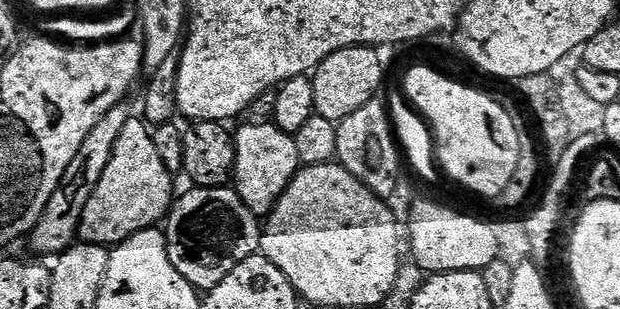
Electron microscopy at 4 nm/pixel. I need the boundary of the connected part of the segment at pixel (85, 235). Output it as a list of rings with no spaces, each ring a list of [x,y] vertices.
[[[132,116],[125,124],[121,136],[117,136],[117,144],[113,144],[109,164],[101,180],[97,180],[85,212],[81,212],[78,241],[114,248],[138,230],[158,227],[166,219],[176,190],[171,183],[173,175],[165,168],[151,132],[152,127],[139,116]]]

